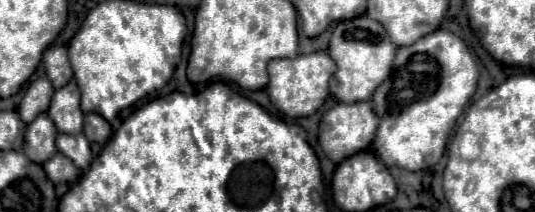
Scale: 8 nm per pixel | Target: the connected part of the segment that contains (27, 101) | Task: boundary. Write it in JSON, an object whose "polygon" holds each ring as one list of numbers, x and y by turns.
{"polygon":[[47,77,35,79,33,83,29,83,21,105,19,105,19,117,25,123,31,123,39,113,45,113,49,109,49,101,53,97,53,85]]}

